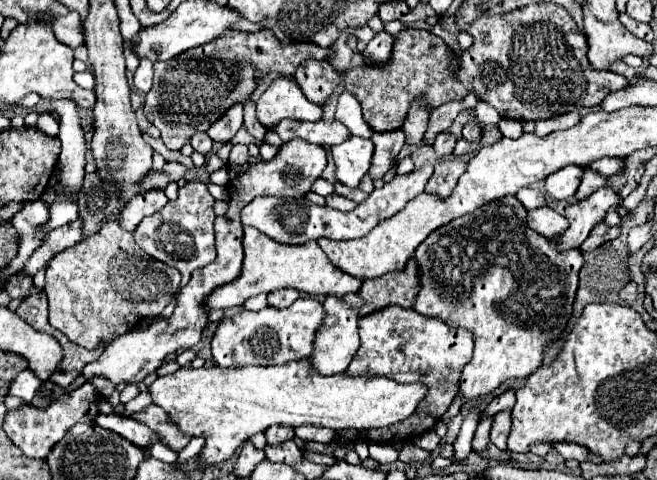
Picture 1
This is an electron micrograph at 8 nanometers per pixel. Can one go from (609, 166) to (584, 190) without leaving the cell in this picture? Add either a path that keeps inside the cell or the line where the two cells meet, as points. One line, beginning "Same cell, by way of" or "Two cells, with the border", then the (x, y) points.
Two cells, with the border (590, 166), (591, 168), (593, 168), (593, 170), (597, 170), (597, 172), (603, 174), (605, 178), (608, 178)

